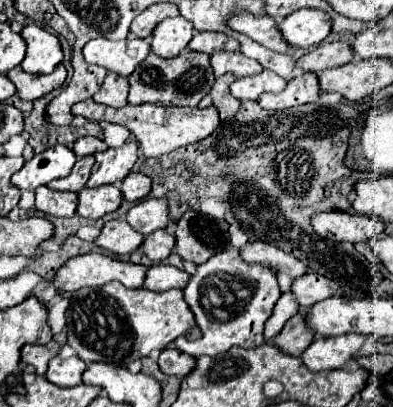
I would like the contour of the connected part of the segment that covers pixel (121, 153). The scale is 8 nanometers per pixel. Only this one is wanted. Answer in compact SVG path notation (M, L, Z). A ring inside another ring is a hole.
M126 142L120 148L108 148L104 152L96 152L94 154L96 164L88 180L88 186L94 188L102 184L122 182L138 158L136 150L138 150L136 142Z

